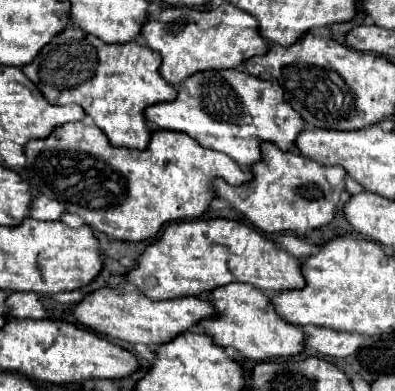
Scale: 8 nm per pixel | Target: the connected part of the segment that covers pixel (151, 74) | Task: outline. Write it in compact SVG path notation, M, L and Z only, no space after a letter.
M72 27L64 29L60 35L56 35L40 53L38 57L22 67L22 71L26 73L26 77L36 83L36 87L44 93L44 97L50 103L56 105L66 105L66 103L76 103L80 105L86 115L106 133L106 137L110 139L112 145L122 145L122 147L132 147L132 149L146 149L146 143L150 143L150 135L152 135L152 127L150 123L146 123L146 117L142 115L142 111L154 103L168 103L176 99L176 87L172 87L170 83L166 83L158 69L160 69L160 55L152 49L148 49L146 45L140 45L136 41L126 43L126 45L108 45L104 41L100 41L94 35L86 35L82 41L74 41L72 39Z

